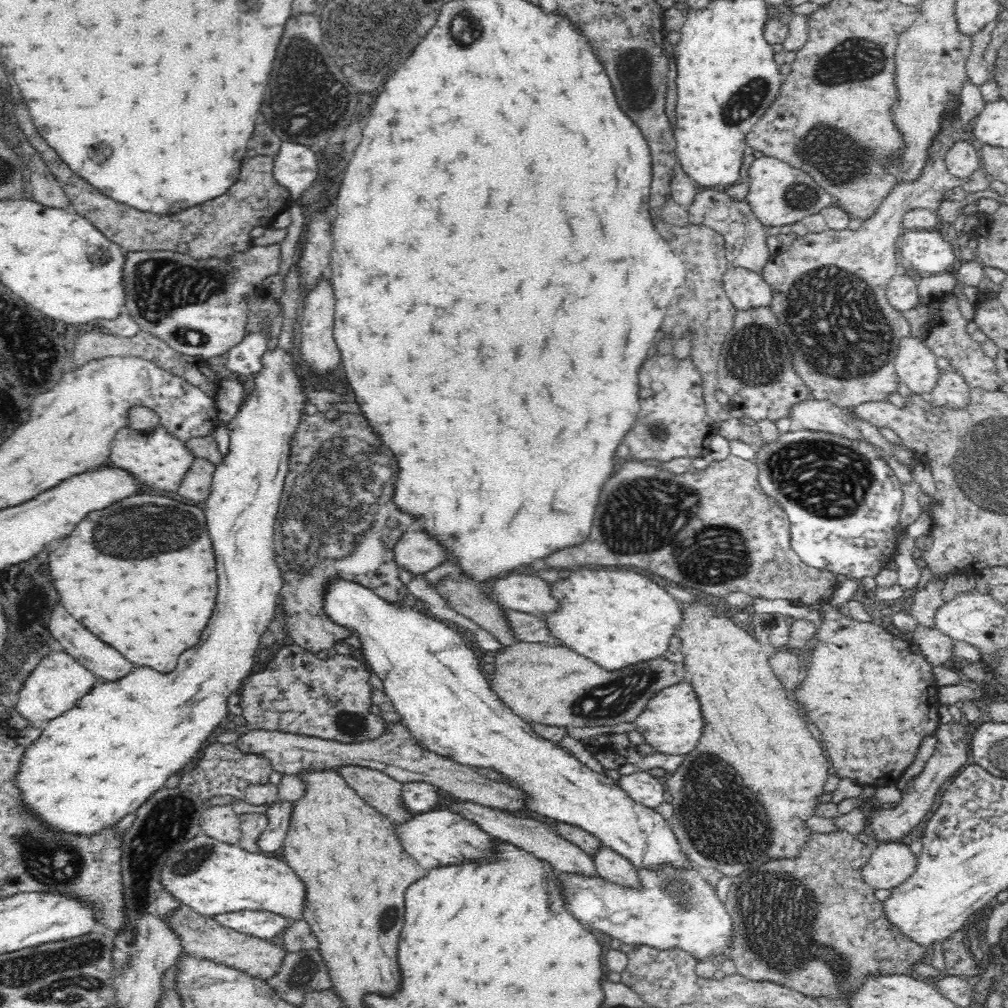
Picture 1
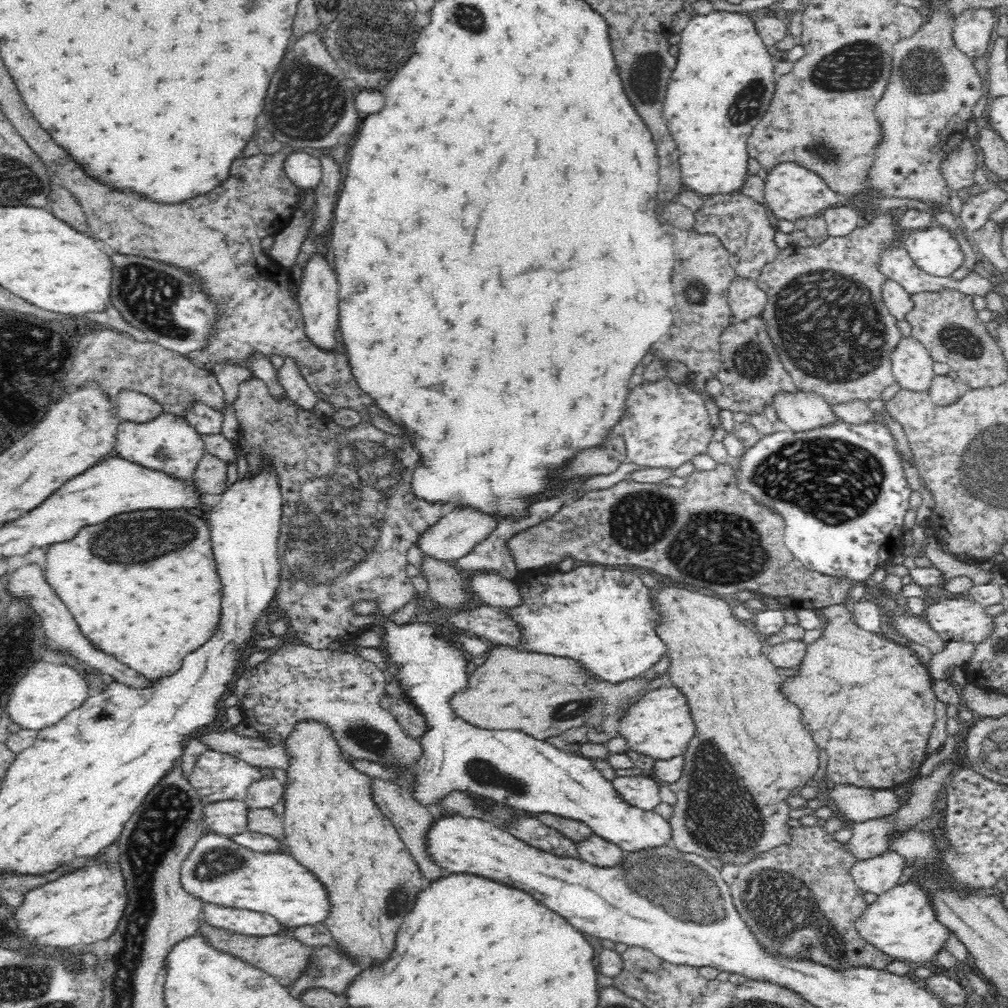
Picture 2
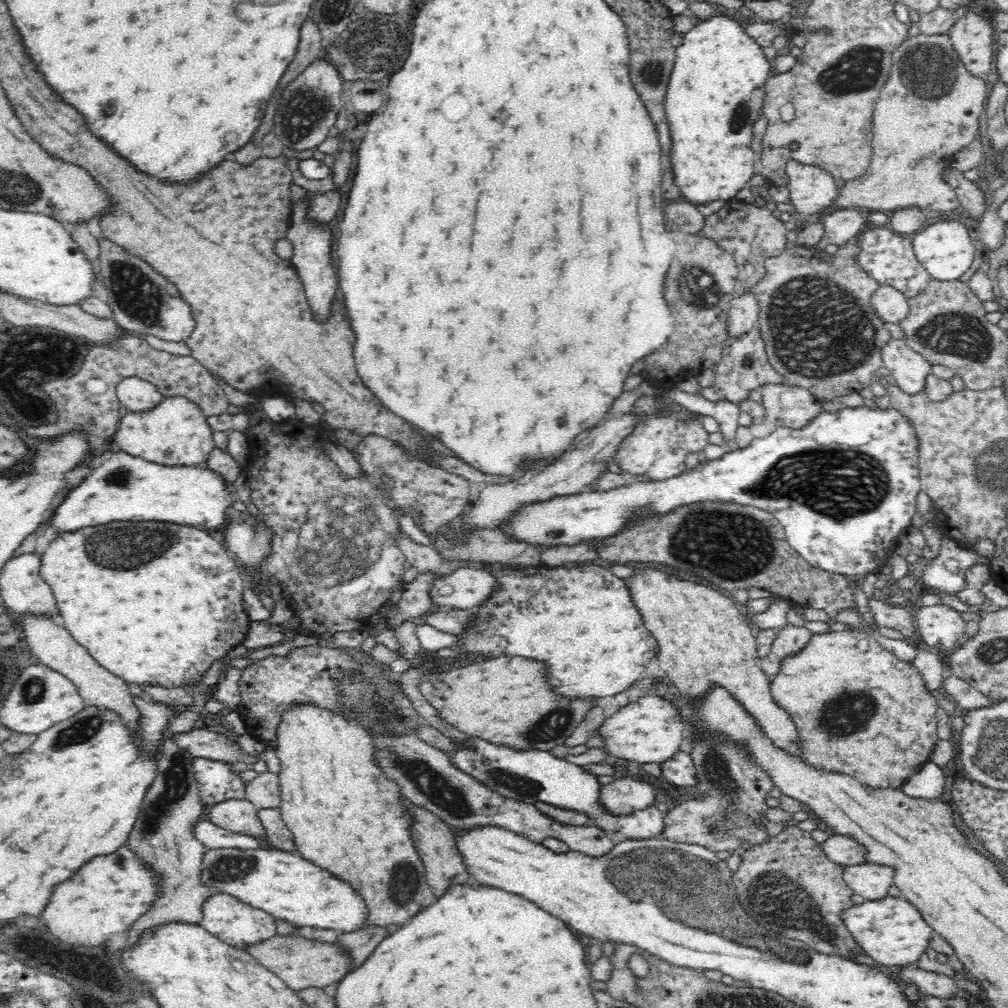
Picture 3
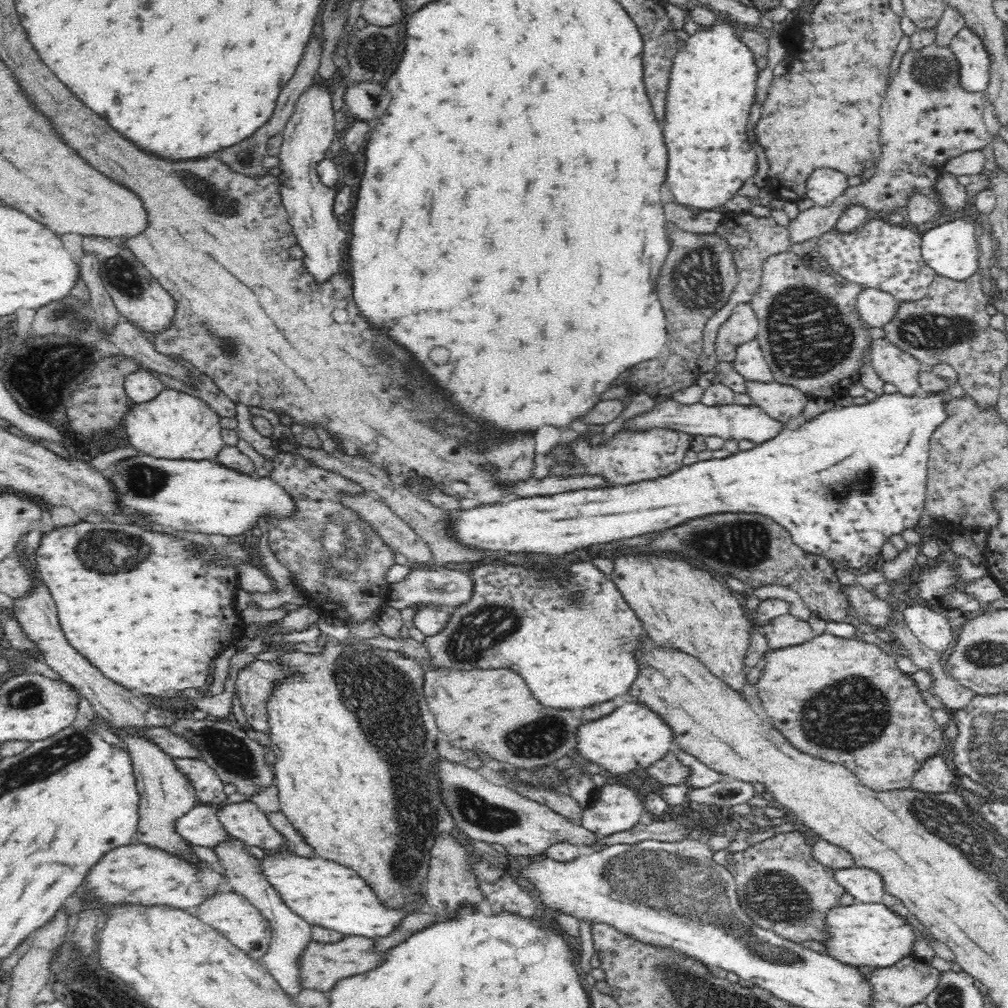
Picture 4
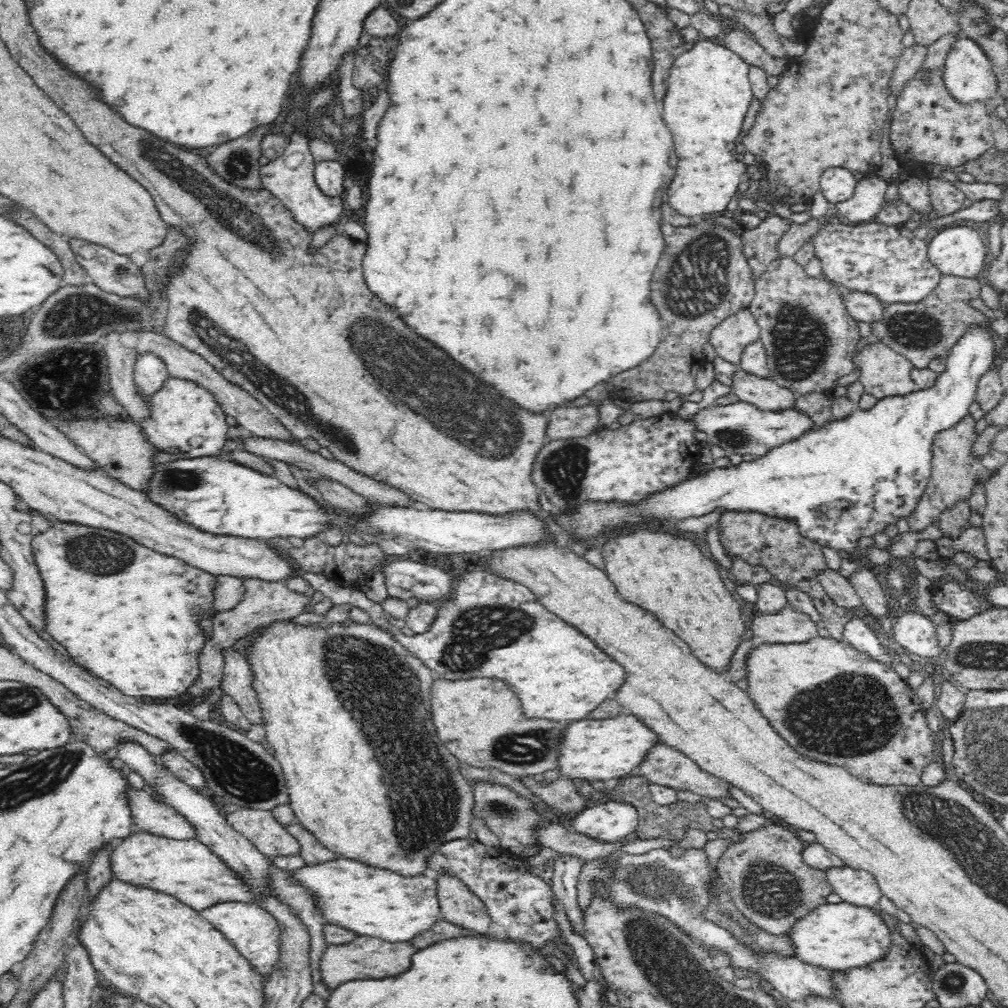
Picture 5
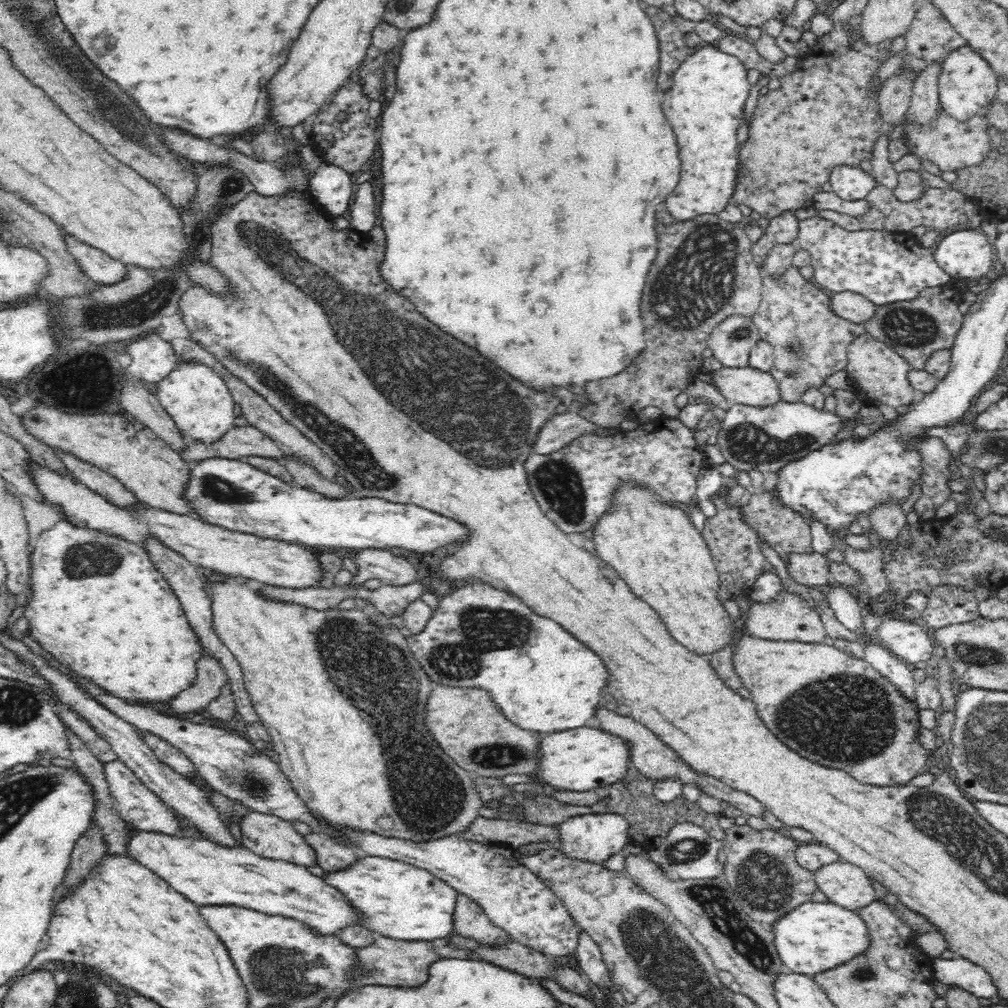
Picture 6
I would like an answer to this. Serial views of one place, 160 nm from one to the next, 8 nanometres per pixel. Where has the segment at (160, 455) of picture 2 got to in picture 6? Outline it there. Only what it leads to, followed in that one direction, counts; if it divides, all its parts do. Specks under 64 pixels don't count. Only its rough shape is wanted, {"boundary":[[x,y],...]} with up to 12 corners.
{"boundary":[[179,365],[152,387],[180,436],[214,444],[235,427],[225,382]]}

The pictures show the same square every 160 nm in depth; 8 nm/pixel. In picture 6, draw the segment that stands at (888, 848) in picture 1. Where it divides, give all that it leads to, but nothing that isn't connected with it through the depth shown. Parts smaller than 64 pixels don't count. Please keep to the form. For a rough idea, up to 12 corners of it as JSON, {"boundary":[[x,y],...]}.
{"boundary":[[834,862],[814,871],[830,902],[858,911],[874,898],[868,875]]}

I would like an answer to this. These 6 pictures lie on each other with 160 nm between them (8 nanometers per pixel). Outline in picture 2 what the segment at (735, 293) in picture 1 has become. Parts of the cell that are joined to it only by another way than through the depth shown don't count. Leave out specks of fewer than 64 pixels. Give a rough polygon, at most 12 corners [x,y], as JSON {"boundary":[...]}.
{"boundary":[[736,274],[727,301],[734,320],[762,314],[768,295],[756,280]]}

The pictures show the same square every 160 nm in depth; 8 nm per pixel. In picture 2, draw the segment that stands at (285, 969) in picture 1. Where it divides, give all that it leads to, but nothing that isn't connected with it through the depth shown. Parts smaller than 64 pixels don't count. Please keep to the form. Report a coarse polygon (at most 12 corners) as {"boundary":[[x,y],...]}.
{"boundary":[[334,945],[314,947],[308,968],[288,986],[300,999],[322,987],[334,994],[358,978]]}

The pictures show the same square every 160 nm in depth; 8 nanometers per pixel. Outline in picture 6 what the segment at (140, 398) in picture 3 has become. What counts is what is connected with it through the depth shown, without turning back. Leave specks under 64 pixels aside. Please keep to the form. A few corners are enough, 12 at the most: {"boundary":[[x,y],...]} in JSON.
{"boundary":[[158,334],[125,350],[126,370],[155,386],[178,366]]}

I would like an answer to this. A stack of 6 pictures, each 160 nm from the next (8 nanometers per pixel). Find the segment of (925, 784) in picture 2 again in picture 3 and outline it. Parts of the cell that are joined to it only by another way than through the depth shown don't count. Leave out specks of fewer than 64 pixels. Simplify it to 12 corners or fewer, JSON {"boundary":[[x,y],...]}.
{"boundary":[[832,835],[821,845],[830,860],[866,862],[866,846],[850,835]]}

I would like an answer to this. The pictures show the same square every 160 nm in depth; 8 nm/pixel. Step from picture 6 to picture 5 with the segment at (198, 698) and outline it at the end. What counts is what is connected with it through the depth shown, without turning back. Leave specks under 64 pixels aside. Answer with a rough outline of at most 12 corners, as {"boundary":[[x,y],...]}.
{"boundary":[[242,578],[246,595],[211,618],[200,678],[206,696],[223,679],[226,648],[256,627],[293,619],[310,598],[285,581]]}

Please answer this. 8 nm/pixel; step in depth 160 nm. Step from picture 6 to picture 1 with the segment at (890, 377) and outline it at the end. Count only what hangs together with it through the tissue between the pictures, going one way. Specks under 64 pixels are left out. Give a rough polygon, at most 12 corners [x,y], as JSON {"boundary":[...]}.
{"boundary":[[904,337],[895,372],[912,393],[934,390],[938,356],[924,338]]}

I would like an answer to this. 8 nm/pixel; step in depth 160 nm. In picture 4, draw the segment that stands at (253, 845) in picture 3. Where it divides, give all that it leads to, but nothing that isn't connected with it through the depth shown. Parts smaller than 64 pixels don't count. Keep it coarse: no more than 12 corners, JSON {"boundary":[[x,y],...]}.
{"boundary":[[198,804],[178,819],[194,846],[216,848],[231,834],[216,806]]}

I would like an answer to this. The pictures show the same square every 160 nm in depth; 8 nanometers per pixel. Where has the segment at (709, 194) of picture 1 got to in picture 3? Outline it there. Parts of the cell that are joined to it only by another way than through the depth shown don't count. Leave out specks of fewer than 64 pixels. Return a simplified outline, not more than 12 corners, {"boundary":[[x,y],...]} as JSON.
{"boundary":[[730,199],[700,234],[737,263],[737,291],[786,247],[767,208]]}

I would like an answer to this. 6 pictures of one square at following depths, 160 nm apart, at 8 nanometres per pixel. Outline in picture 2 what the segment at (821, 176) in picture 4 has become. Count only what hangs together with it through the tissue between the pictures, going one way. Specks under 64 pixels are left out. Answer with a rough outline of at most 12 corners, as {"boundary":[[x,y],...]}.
{"boundary":[[796,163],[766,171],[764,202],[776,220],[799,221],[842,196]]}

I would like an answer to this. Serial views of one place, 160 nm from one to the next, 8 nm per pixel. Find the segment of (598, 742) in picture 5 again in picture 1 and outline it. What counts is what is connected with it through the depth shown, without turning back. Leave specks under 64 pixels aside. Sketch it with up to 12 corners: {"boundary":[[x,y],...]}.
{"boundary":[[693,684],[658,692],[633,725],[657,751],[695,750],[705,720]]}

